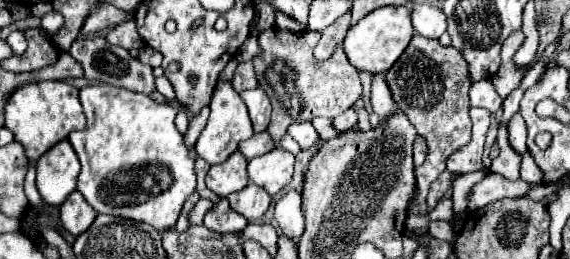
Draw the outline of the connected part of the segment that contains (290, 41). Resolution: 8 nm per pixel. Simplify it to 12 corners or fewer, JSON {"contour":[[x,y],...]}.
{"contour":[[265,31],[253,59],[273,105],[267,133],[335,119],[363,87],[339,45],[317,33]]}

